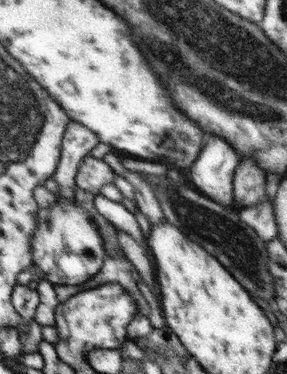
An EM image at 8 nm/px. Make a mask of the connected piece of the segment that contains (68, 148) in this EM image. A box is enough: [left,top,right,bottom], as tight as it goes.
[54,123,99,201]

